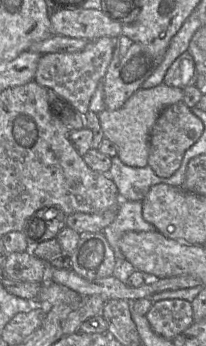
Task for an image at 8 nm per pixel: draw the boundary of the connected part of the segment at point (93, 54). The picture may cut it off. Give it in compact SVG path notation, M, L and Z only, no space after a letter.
M103 36L89 41L80 52L43 54L35 74L35 81L53 90L56 94L71 103L79 112L89 111L89 104L99 81L105 76L114 50L114 38Z

